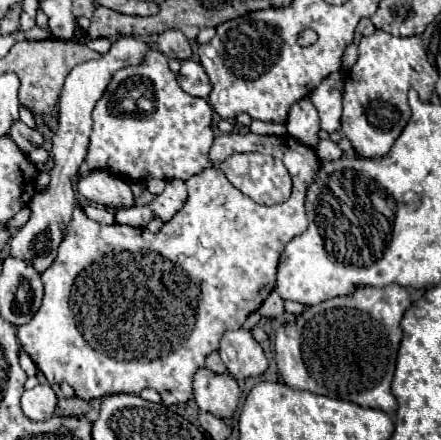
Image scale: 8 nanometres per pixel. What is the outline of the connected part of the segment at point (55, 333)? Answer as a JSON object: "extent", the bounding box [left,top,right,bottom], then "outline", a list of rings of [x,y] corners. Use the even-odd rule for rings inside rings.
{"extent":[17,132,321,404],"outline":[[[231,132],[231,134],[223,134],[223,136],[215,138],[215,142],[211,146],[211,152],[209,152],[209,160],[217,164],[223,158],[229,158],[233,152],[243,152],[243,150],[267,152],[267,154],[277,156],[277,158],[283,160],[285,168],[289,170],[289,174],[293,178],[293,190],[291,190],[291,196],[289,196],[287,202],[283,202],[279,206],[259,206],[253,200],[249,200],[249,196],[245,196],[241,190],[231,186],[231,182],[225,178],[225,174],[219,168],[207,168],[201,174],[197,174],[197,176],[193,176],[193,178],[189,178],[185,182],[187,184],[187,192],[189,192],[189,198],[187,198],[185,206],[169,222],[165,222],[165,226],[157,234],[151,234],[145,228],[141,230],[141,228],[121,226],[121,224],[105,226],[105,224],[99,224],[99,222],[87,218],[83,208],[75,208],[73,210],[73,218],[71,218],[71,222],[69,222],[69,226],[65,230],[65,238],[59,244],[59,254],[55,258],[55,262],[51,264],[51,268],[47,268],[41,274],[41,280],[43,280],[43,286],[45,286],[43,304],[37,310],[37,314],[33,316],[33,320],[27,322],[25,326],[19,326],[19,330],[17,330],[17,340],[19,340],[21,348],[35,360],[37,368],[51,385],[55,383],[63,384],[67,380],[67,384],[75,390],[77,398],[81,398],[81,400],[93,400],[93,398],[103,398],[103,396],[121,394],[121,392],[125,392],[125,394],[129,394],[129,392],[131,394],[139,394],[145,388],[155,388],[161,394],[163,404],[165,402],[167,404],[181,404],[181,402],[187,402],[187,400],[193,398],[193,376],[195,376],[195,372],[199,368],[203,368],[205,358],[211,352],[219,350],[219,340],[221,340],[223,332],[225,330],[239,330],[243,326],[245,318],[263,304],[263,300],[269,296],[269,292],[275,286],[277,262],[279,262],[279,256],[281,256],[285,244],[293,236],[303,234],[307,230],[307,226],[309,226],[309,220],[307,220],[307,214],[305,214],[305,196],[307,196],[309,184],[317,178],[317,170],[321,166],[319,158],[317,158],[317,152],[313,148],[297,142],[291,134],[285,134],[285,136],[259,136],[259,134],[251,134],[251,132],[249,134]],[[149,290],[155,294],[155,308],[149,306]]]}

